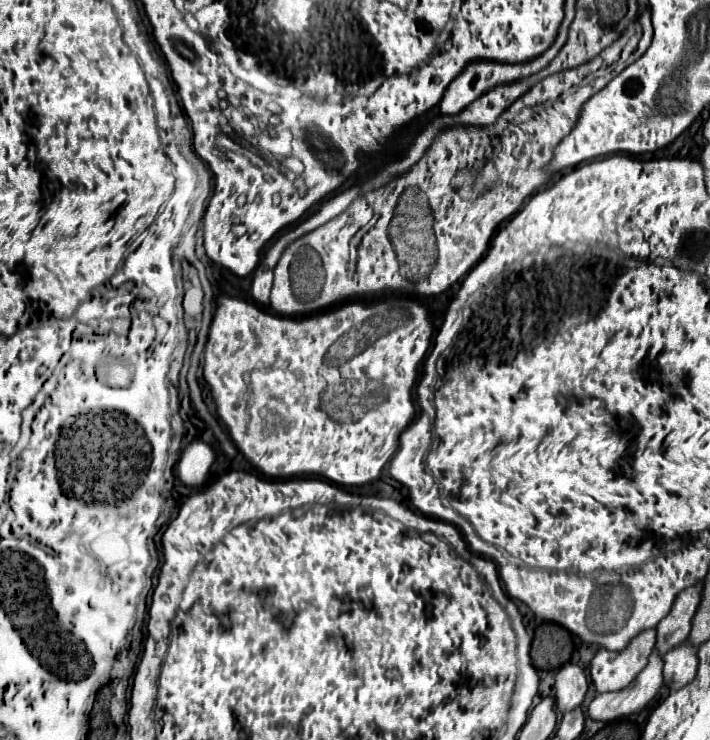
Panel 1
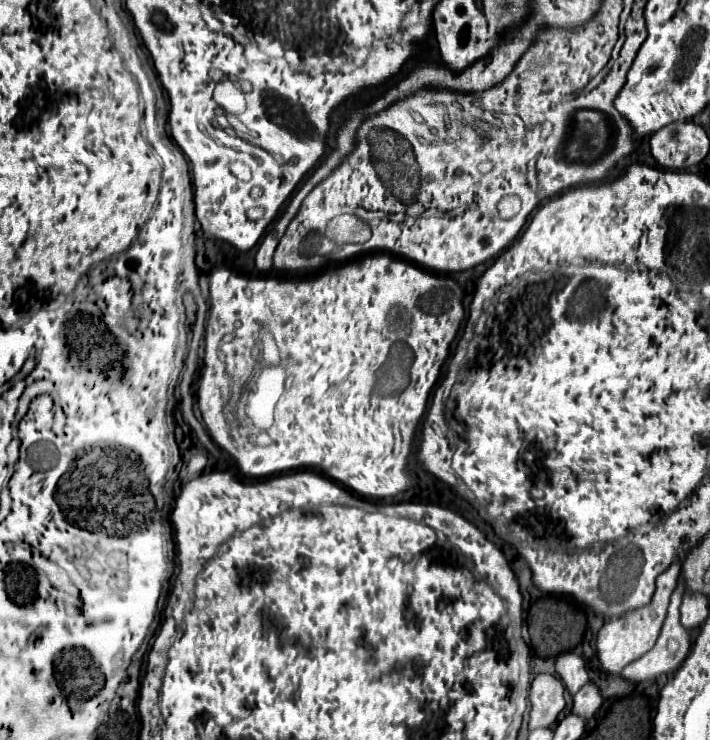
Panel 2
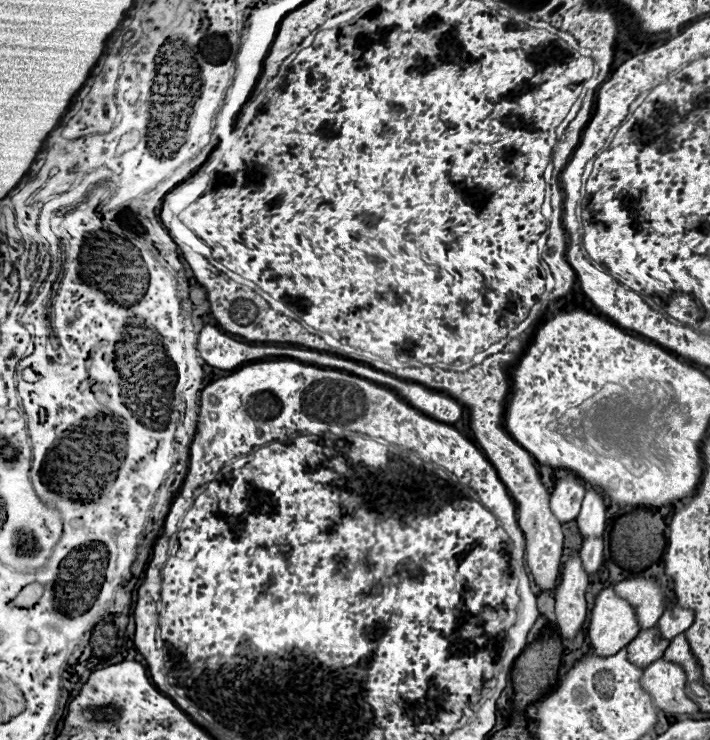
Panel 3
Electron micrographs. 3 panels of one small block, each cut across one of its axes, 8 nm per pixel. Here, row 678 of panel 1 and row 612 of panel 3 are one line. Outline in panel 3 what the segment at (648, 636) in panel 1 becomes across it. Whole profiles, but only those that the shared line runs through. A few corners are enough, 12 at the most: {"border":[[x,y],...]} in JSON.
{"border":[[612,586],[588,624],[592,652],[612,656],[638,632],[634,608]]}

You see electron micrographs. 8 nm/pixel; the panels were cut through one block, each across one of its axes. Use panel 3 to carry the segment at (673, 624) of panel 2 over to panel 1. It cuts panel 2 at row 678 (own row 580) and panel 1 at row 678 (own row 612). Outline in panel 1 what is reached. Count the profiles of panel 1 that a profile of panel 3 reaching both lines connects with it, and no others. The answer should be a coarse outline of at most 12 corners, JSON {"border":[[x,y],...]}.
{"border":[[650,656],[638,678],[598,694],[588,716],[604,724],[646,708],[662,686],[662,658]]}

